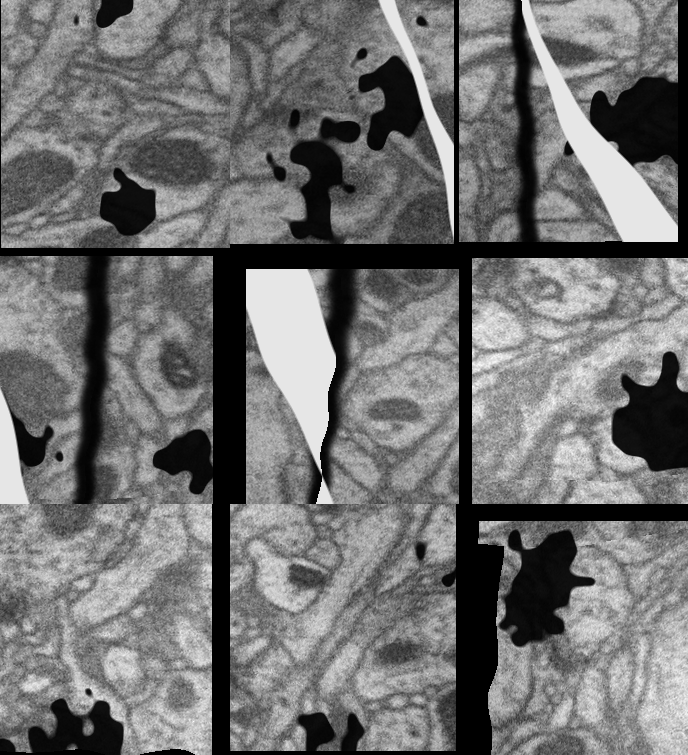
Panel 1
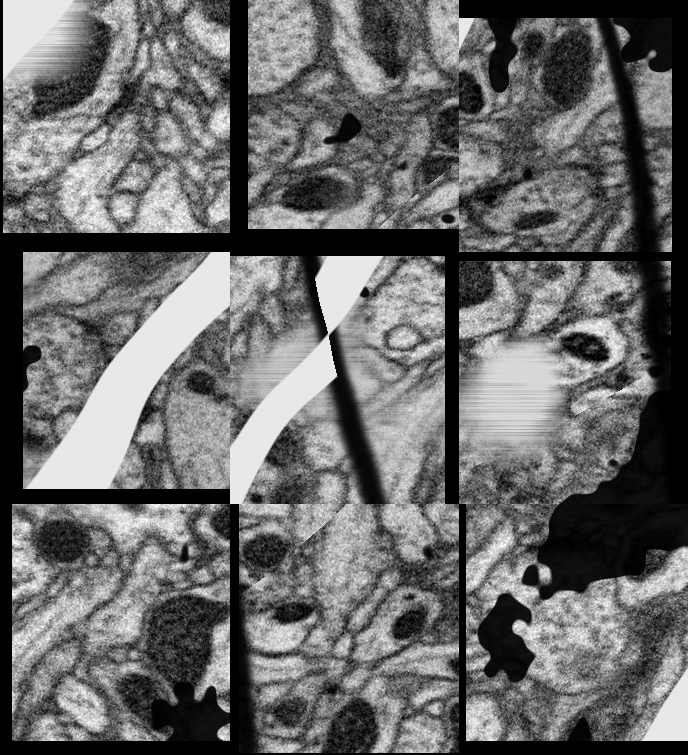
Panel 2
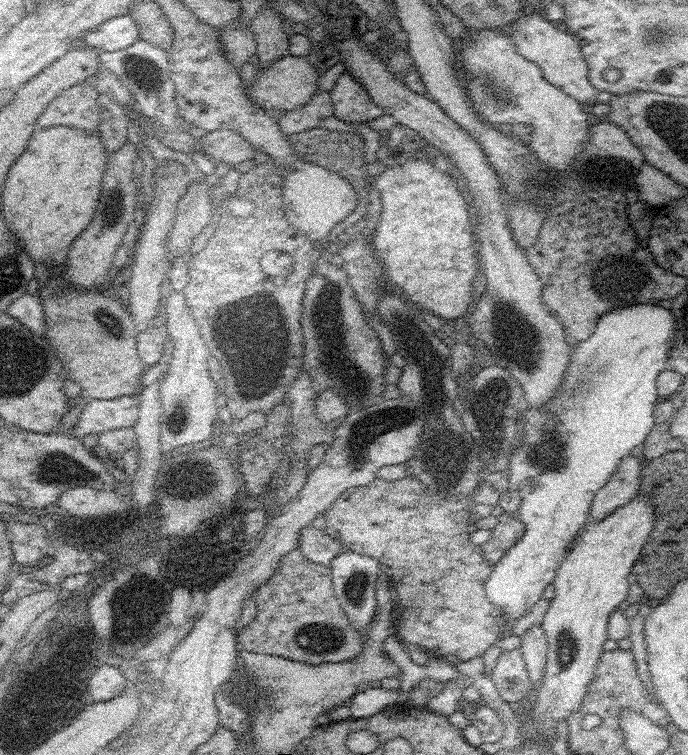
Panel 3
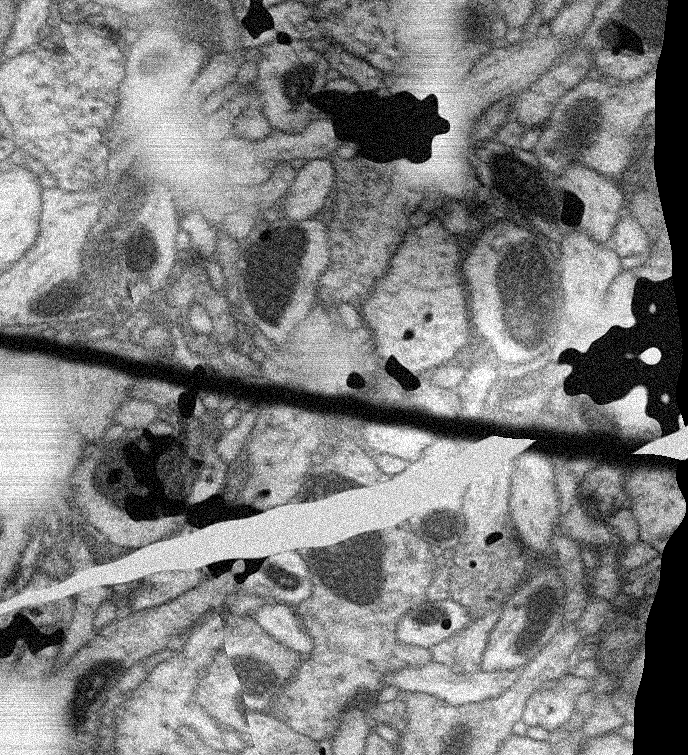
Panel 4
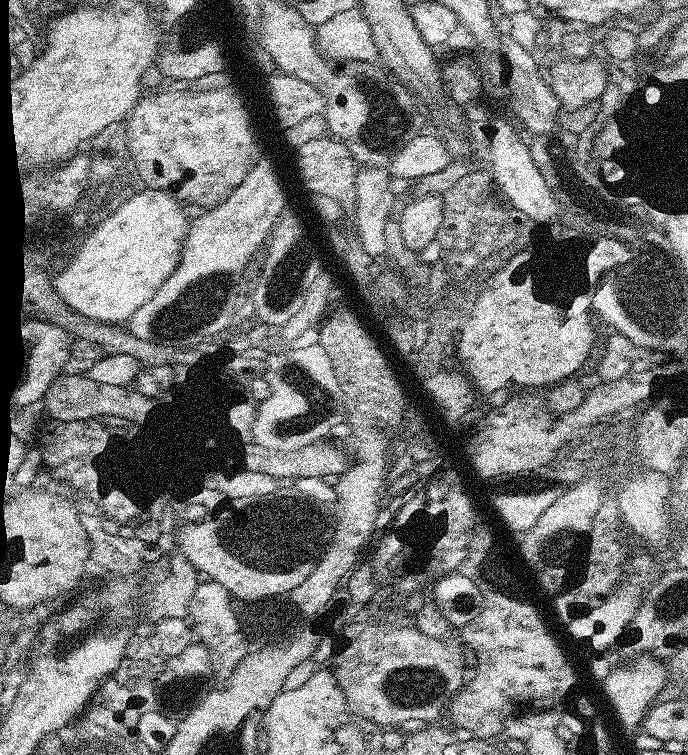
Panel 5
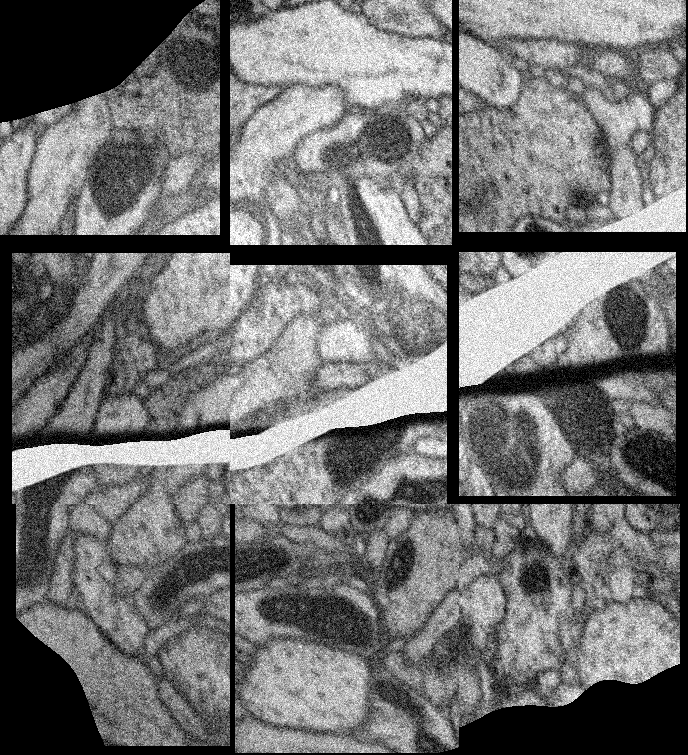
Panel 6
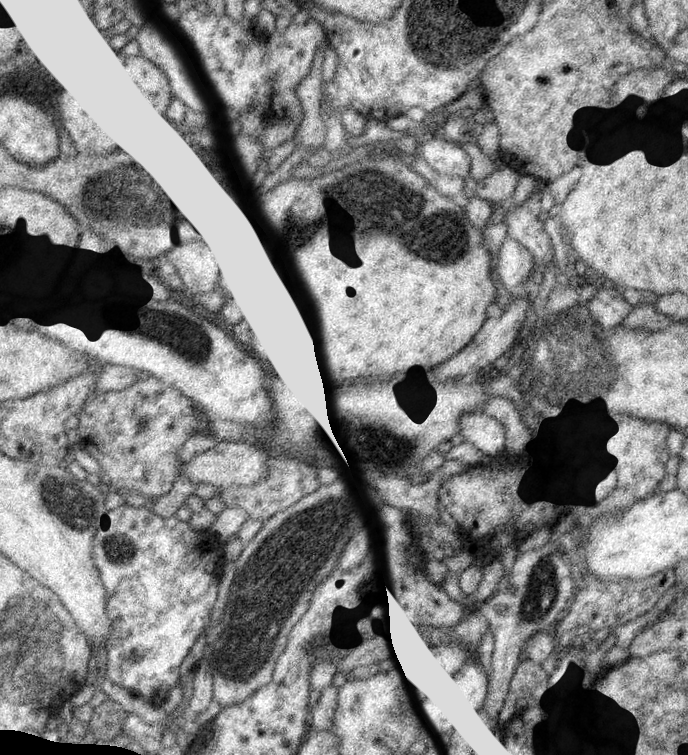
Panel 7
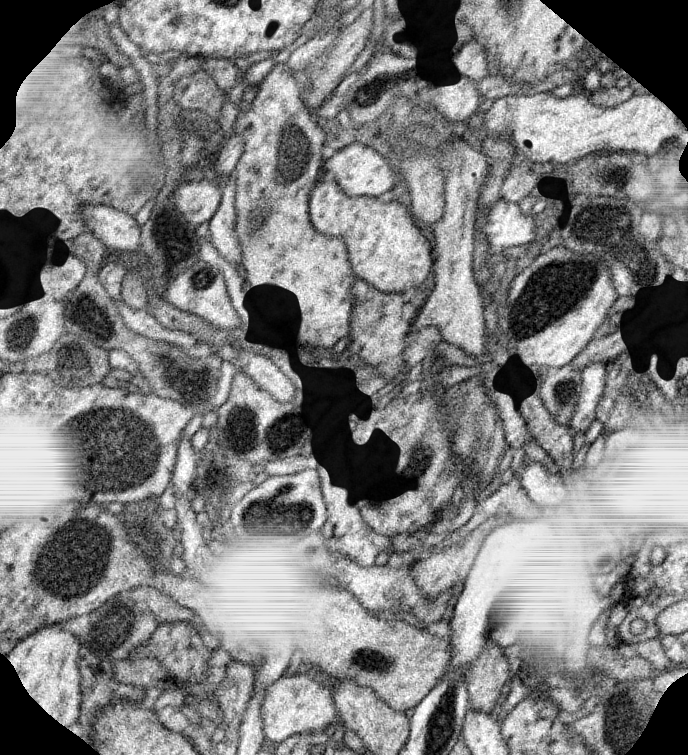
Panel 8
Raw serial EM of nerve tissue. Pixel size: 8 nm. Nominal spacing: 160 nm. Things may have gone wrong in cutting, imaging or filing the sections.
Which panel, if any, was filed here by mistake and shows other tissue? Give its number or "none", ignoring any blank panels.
7

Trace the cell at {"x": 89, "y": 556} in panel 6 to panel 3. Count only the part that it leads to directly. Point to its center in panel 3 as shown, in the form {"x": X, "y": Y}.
{"x": 119, "y": 33}

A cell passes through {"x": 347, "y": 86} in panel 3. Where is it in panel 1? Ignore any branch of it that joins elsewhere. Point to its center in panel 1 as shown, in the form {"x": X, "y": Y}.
{"x": 149, "y": 451}

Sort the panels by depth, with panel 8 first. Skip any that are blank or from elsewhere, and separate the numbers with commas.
8, 1, 2, 4, 5, 6, 3

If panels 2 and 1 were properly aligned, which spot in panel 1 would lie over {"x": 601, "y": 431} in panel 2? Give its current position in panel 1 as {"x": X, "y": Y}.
{"x": 558, "y": 140}

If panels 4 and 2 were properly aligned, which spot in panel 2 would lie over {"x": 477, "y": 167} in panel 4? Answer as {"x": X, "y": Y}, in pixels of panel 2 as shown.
{"x": 79, "y": 671}

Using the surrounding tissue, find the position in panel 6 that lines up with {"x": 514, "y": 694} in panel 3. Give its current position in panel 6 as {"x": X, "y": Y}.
{"x": 616, "y": 51}

